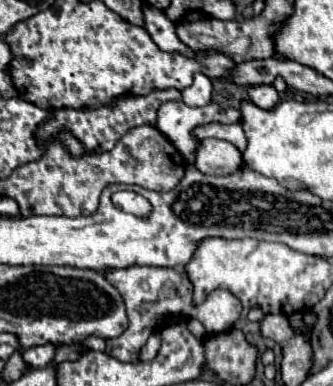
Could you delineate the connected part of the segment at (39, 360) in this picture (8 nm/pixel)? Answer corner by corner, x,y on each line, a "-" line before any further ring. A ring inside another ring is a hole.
48,344
48,346
32,346
32,348
24,350
22,356
30,368
44,368
54,360
54,352
56,352
56,348
52,344

